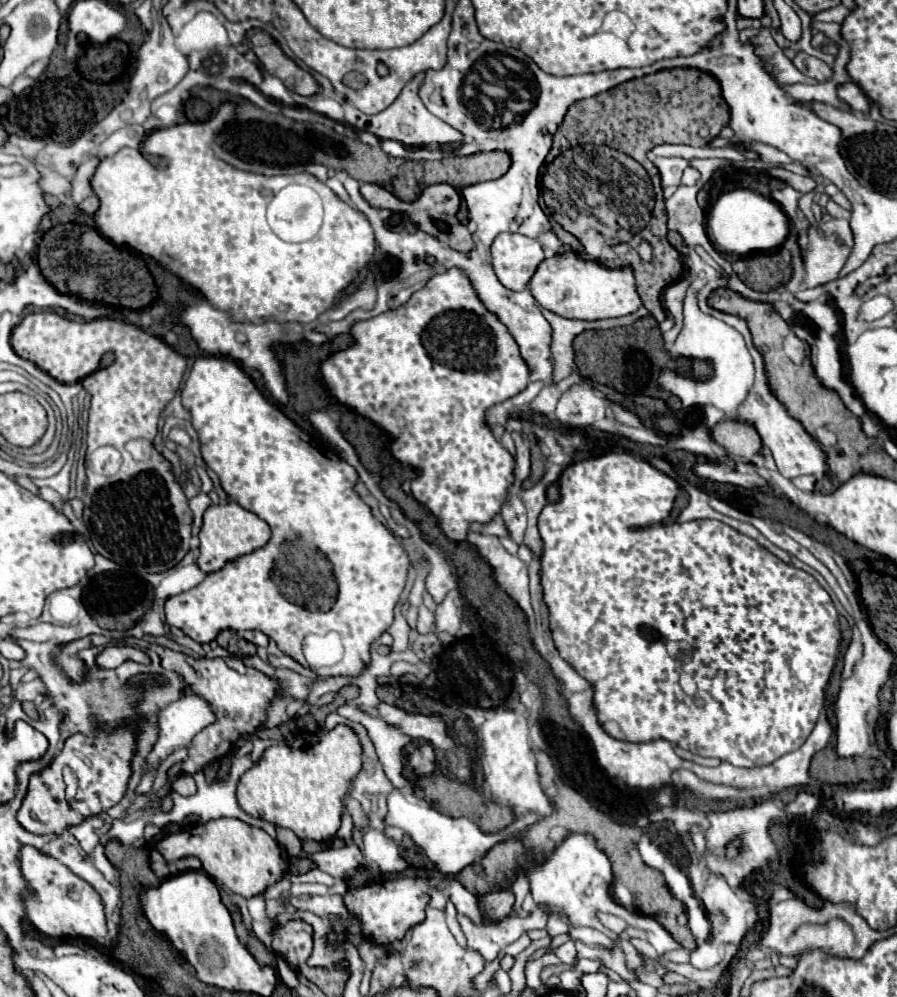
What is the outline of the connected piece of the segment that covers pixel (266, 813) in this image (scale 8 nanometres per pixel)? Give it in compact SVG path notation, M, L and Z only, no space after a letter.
M336 726L334 730L318 732L318 734L300 734L292 742L284 742L278 746L270 746L260 762L250 768L236 788L238 804L244 812L254 818L262 818L274 826L290 828L300 840L326 840L336 834L340 828L342 816L342 798L348 792L350 780L362 768L362 746L358 736L348 726Z

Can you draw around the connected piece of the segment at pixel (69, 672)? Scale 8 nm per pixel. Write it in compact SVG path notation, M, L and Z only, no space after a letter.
M76 640L64 644L60 652L54 656L54 662L60 666L68 680L86 680L88 676L86 664L78 658L78 650L82 650L82 640L78 640L78 644Z

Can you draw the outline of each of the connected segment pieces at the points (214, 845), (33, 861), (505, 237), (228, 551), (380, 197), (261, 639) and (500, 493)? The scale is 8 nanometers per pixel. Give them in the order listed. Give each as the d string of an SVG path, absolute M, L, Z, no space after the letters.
M220 818L198 824L186 832L178 832L160 840L156 848L168 862L180 860L184 856L196 856L202 862L206 874L216 884L228 886L228 890L244 898L262 894L270 884L284 878L288 870L278 842L272 840L264 830L252 828L236 818Z
M22 846L20 850L20 870L24 880L28 882L30 894L22 898L26 918L32 922L32 926L50 938L90 938L98 944L106 944L106 920L104 920L104 906L98 896L98 892L72 874L64 864L58 860L38 852L32 846Z
M500 234L490 246L492 266L498 280L514 290L526 290L538 264L544 260L542 246L522 234Z
M226 502L218 506L210 506L204 512L204 524L200 528L200 554L196 558L196 564L200 566L202 572L210 574L220 570L226 562L250 554L256 548L262 548L270 540L270 528L264 520L260 520L256 514L244 510L236 502Z
M362 184L360 194L370 206L376 204L376 208L384 208L384 188L382 186L378 186L378 184Z
M248 630L248 632L240 632L240 636L242 636L244 640L248 640L248 642L252 642L252 644L256 644L256 646L268 646L268 636L262 634L262 632L252 632L252 630Z
M452 268L444 274L436 274L434 278L428 280L428 284L418 290L416 294L412 294L412 298L406 302L406 306L402 304L396 310L388 310L382 312L370 320L360 320L350 328L350 334L354 338L354 344L346 350L334 352L330 354L322 364L320 364L320 374L322 374L322 382L326 384L326 388L330 390L330 396L337 402L344 404L354 412L358 412L360 416L372 420L374 424L378 424L390 438L390 454L400 464L404 466L412 466L418 470L418 478L412 480L412 496L438 520L440 530L452 540L452 542L464 542L468 528L472 522L480 522L480 524L488 524L504 506L506 498L508 498L508 488L514 482L514 456L512 454L504 454L504 446L494 438L494 434L490 432L488 424L486 424L486 410L498 402L504 402L512 396L516 396L518 392L522 392L528 384L528 366L524 364L524 360L508 360L508 354L518 352L516 342L512 342L508 330L504 330L504 326L498 322L498 318L488 312L482 302L478 300L470 280L458 270Z

